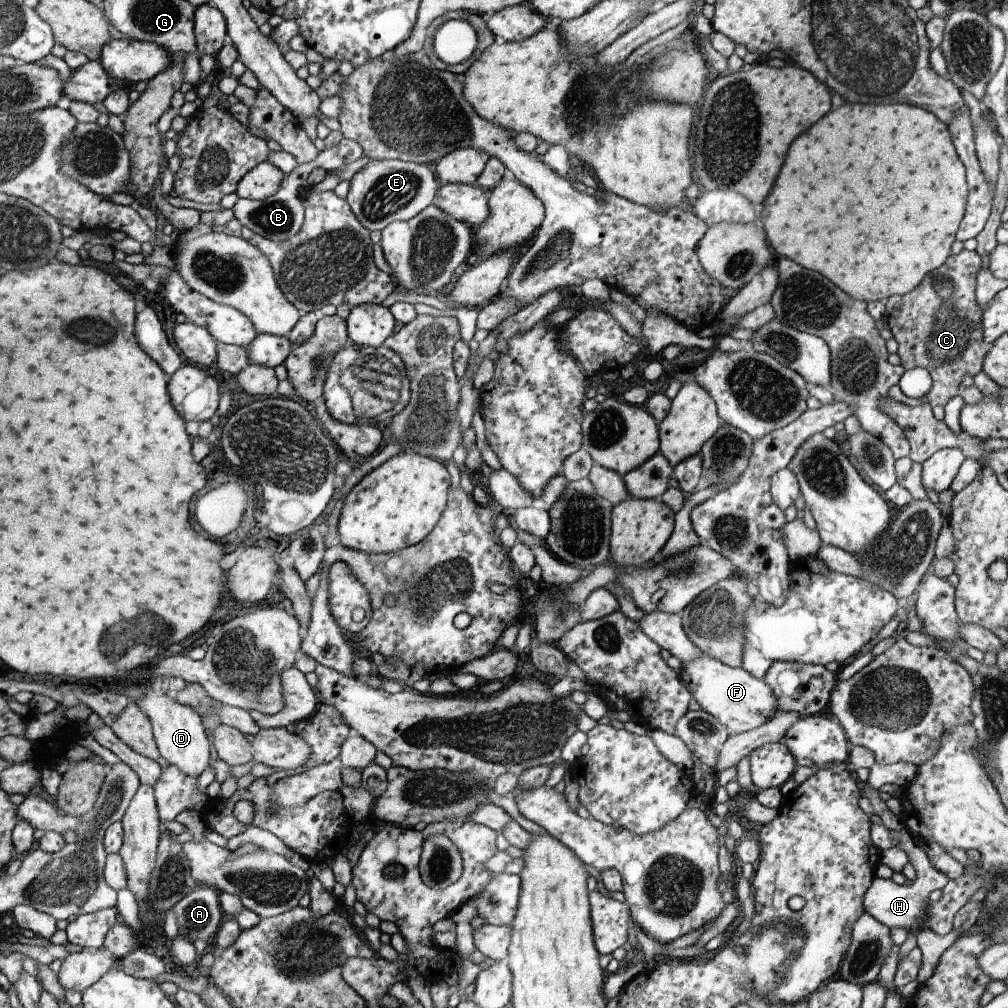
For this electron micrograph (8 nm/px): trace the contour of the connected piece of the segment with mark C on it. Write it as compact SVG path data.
M964 249L959 254L950 255L948 260L936 270L929 272L924 280L904 296L894 295L886 302L885 319L890 325L893 337L899 344L897 354L905 370L914 367L925 368L933 378L933 387L925 402L935 406L946 406L960 392L962 376L973 378L983 370L986 352L981 349L983 340L983 309L976 303L976 274L982 268L982 258L976 251Z

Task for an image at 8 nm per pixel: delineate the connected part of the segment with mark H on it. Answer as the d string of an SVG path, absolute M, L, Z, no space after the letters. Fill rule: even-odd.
M906 828L898 832L897 846L907 854L909 863L915 868L917 875L914 882L912 882L911 886L904 886L894 883L892 879L880 880L879 877L875 876L872 884L864 893L864 908L866 913L875 917L878 922L888 928L902 927L908 932L917 932L920 928L926 926L930 892L942 889L950 878L937 868L934 868L924 848L918 844L917 839Z

